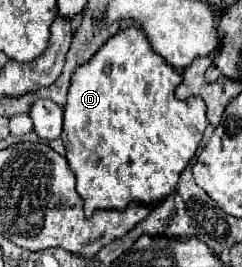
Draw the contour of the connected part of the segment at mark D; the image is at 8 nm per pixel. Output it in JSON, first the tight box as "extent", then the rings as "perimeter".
{"extent":[62,26,208,218],"perimeter":[[[134,26],[110,36],[88,64],[74,70],[72,84],[68,88],[68,102],[64,106],[62,140],[66,144],[66,160],[76,176],[76,190],[84,198],[84,212],[88,218],[96,210],[124,210],[130,202],[158,204],[174,192],[178,176],[196,154],[208,124],[202,98],[176,98],[174,90],[180,82],[180,72],[166,64],[166,60],[152,50],[146,34]]]}

